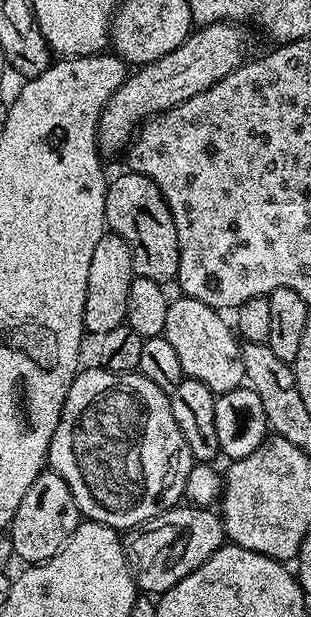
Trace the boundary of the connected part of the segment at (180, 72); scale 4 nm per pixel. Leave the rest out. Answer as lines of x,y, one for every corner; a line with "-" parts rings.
228,21
195,28
176,51
168,51
168,55
152,63
137,66
102,110
98,119
99,150
103,154
121,154
143,121
192,99
192,95
200,95
200,91
208,91
208,87
239,69
247,60
246,48
250,45
242,29
245,28
241,24

